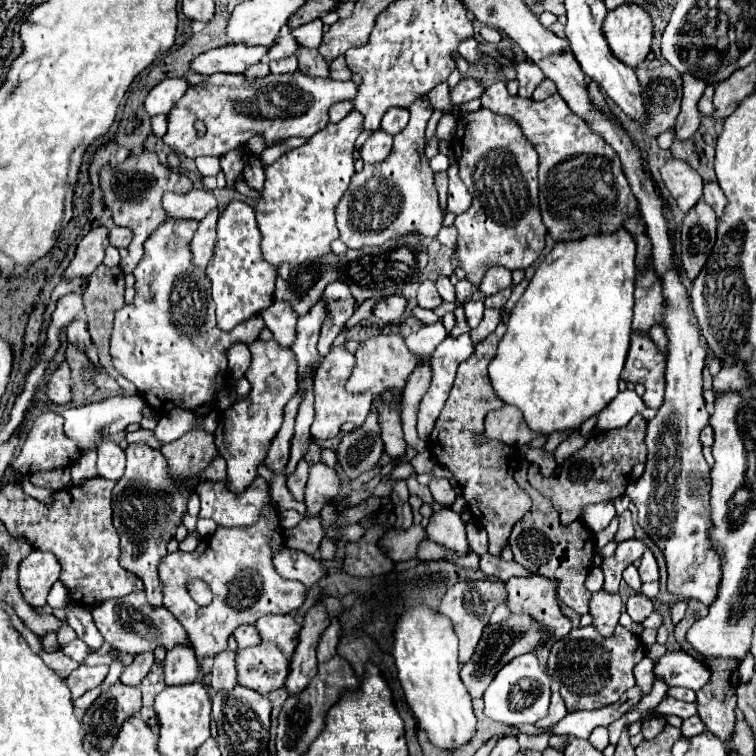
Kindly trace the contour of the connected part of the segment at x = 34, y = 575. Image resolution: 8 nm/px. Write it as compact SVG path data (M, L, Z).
M34 550L20 562L20 590L32 608L46 606L46 596L60 576L60 562L54 554Z

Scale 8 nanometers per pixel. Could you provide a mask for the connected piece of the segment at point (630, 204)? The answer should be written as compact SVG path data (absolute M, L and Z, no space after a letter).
M494 82L484 90L482 106L498 114L512 116L538 152L540 212L542 222L556 242L576 242L590 234L614 234L624 228L626 216L638 212L638 200L622 172L618 154L584 122L584 118L570 110L560 94L542 102L524 100L520 96L510 96L504 82Z

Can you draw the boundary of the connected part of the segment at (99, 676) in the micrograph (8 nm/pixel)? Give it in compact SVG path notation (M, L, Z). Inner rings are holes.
M80 664L66 680L68 680L68 686L70 686L70 692L72 692L72 700L80 698L86 690L92 690L96 686L100 686L104 682L108 674L108 666L106 664L100 664L100 666L84 666Z

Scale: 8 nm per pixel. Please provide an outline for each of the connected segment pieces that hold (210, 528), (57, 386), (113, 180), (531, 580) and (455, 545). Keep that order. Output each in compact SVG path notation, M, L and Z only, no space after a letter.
M199 518L197 521L196 530L203 538L212 536L217 529L217 524L212 519Z
M62 362L56 372L52 372L48 386L46 386L46 396L54 404L68 404L70 402L70 368L66 362Z
M144 150L142 154L130 154L124 162L108 164L100 170L100 188L102 188L102 202L112 212L112 220L116 226L126 226L134 232L134 238L128 246L128 258L120 260L120 268L124 274L130 274L136 264L140 262L144 250L144 240L166 220L166 212L162 212L162 194L164 192L176 192L186 194L192 190L192 180L184 174L178 174L170 170L168 166L160 164L158 156L154 152Z
M534 574L524 578L510 578L506 580L506 590L506 604L510 612L532 616L550 634L548 644L564 638L572 630L572 622L560 612L552 580Z
M442 508L440 512L432 512L426 532L430 540L456 550L458 556L468 554L468 538L466 538L464 522L460 514L456 514L454 510Z

